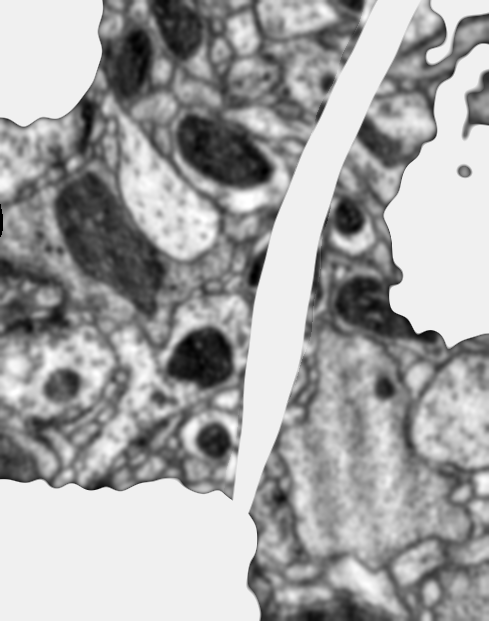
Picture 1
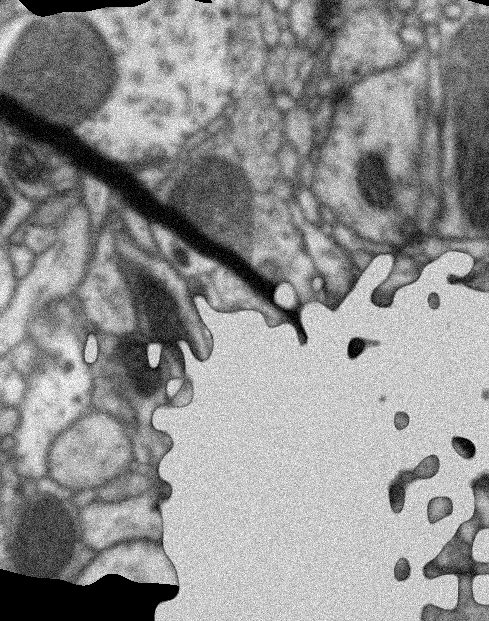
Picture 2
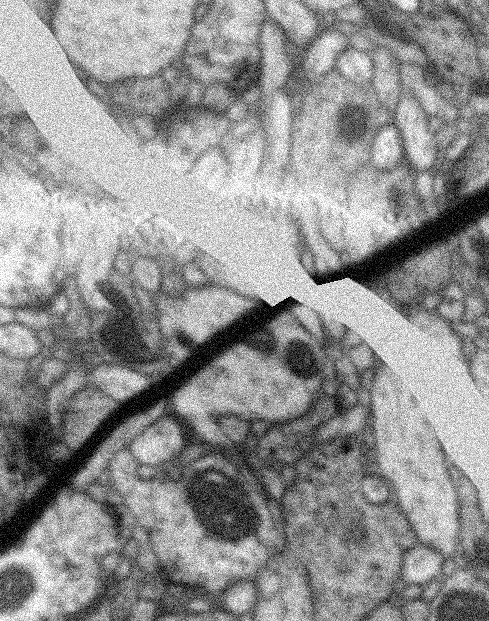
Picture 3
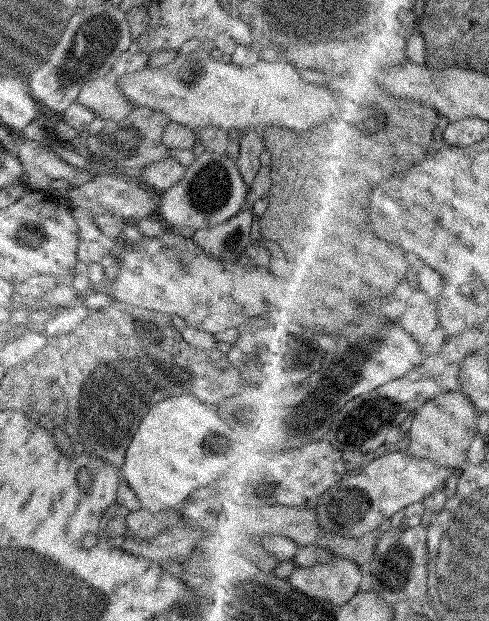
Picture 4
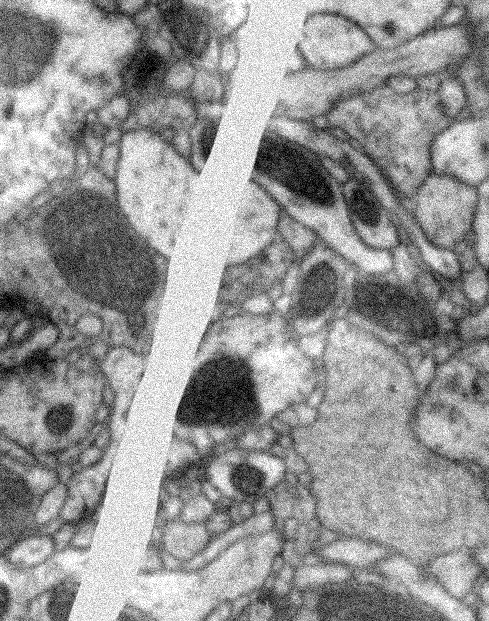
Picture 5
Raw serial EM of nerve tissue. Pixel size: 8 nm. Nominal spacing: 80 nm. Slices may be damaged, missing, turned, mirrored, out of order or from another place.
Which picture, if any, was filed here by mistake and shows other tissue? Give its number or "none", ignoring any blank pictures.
3

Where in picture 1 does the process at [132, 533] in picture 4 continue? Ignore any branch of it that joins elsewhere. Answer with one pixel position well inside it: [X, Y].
[160, 106]

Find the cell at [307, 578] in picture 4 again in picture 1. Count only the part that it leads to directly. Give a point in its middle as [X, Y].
[288, 13]

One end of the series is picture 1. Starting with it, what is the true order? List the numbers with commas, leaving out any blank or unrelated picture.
1, 5, 2, 4

